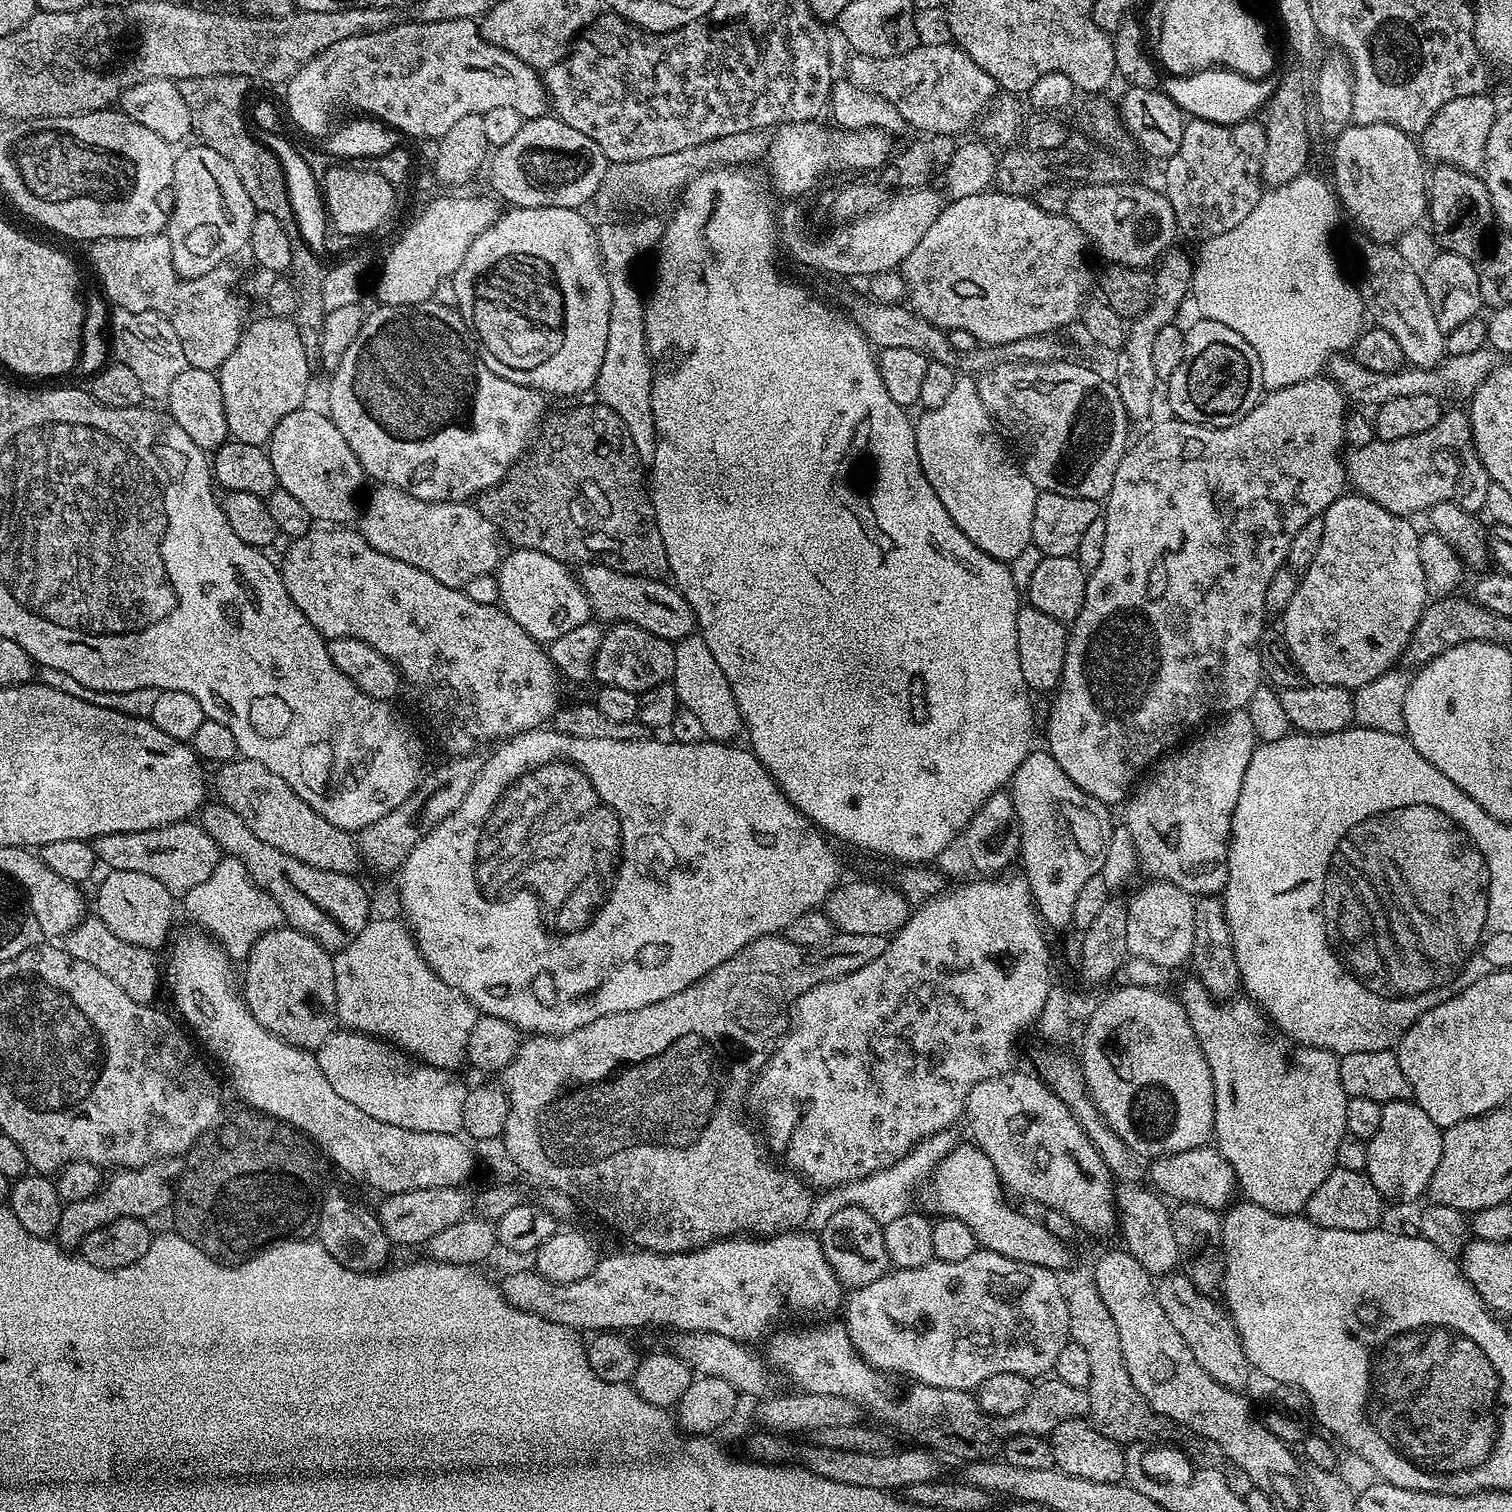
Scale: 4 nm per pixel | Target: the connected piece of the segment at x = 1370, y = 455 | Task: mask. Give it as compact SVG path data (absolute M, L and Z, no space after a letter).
M1467 411L1448 412L1441 415L1436 425L1406 438L1382 440L1373 438L1368 444L1351 449L1352 456L1346 460L1346 476L1359 495L1375 502L1395 516L1410 518L1414 514L1427 513L1438 503L1454 503L1465 511L1476 514L1484 508L1486 490L1490 483L1488 471L1476 453L1472 440L1472 425Z

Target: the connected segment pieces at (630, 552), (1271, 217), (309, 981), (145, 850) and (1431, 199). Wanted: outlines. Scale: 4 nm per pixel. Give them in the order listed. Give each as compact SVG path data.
M599 402L591 403L568 408L549 420L547 417L542 424L544 433L540 436L540 445L525 462L520 480L505 478L479 493L480 513L516 548L538 550L555 560L595 562L631 576L664 580L669 575L666 546L658 530L646 472L640 469L642 461L638 450L634 450L630 430L626 430L626 422L622 422L614 410Z
M1302 174L1284 185L1265 191L1261 195L1258 205L1241 224L1234 226L1234 229L1228 230L1224 234L1215 236L1213 239L1203 241L1199 245L1200 257L1195 257L1192 270L1190 292L1193 297L1196 295L1196 308L1200 311L1199 315L1206 320L1222 322L1222 326L1230 326L1230 330L1242 334L1242 338L1246 338L1246 342L1250 342L1250 346L1254 346L1254 354L1258 354L1258 362L1262 362L1262 382L1265 389L1268 390L1294 386L1295 384L1302 384L1306 380L1317 379L1325 371L1333 353L1347 353L1355 345L1360 333L1366 328L1366 313L1359 287L1342 274L1332 246L1334 228L1338 222L1338 214L1340 215L1339 199L1329 183L1327 185L1318 177L1308 175Z
M281 926L262 934L258 942L250 950L250 954L243 961L244 967L244 992L242 988L242 999L247 1004L250 1014L254 1018L260 1016L264 1020L262 1026L266 1030L276 1028L274 1034L284 1039L286 1043L293 1044L295 1048L303 1048L306 1044L313 1044L316 1049L316 1040L327 1032L330 1037L337 1031L338 1017L336 1015L336 987L334 986L333 953L323 948L314 938L302 934L297 928Z
M192 820L170 823L146 831L115 832L114 834L106 834L106 837L108 837L108 840L101 840L97 836L95 838L100 844L97 844L95 840L92 840L90 844L92 848L100 848L100 853L96 855L96 860L101 865L106 864L106 868L110 870L135 870L138 873L148 874L152 878L157 878L158 882L161 882L162 885L170 890L174 898L183 898L196 885L204 882L213 872L214 866L222 855L213 839L203 830L203 827Z
M1436 166L1430 172L1428 186L1427 219L1437 236L1443 251L1454 252L1460 257L1477 259L1488 227L1493 227L1494 213L1488 187L1479 175L1466 172L1463 168Z

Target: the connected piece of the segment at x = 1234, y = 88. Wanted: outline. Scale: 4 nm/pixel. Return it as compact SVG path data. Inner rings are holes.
M1211 68L1200 69L1199 72L1193 72L1188 76L1169 75L1162 82L1162 90L1167 93L1168 99L1174 101L1187 115L1199 120L1212 121L1215 124L1237 124L1238 121L1249 119L1255 112L1268 102L1273 93L1275 93L1280 81L1277 73L1272 73L1262 79L1250 79L1238 72L1232 72L1228 69Z

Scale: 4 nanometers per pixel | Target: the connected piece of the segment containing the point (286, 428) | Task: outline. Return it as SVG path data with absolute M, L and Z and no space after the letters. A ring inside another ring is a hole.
M303 406L284 416L269 436L266 451L279 487L294 495L315 521L342 524L355 515L363 468L331 417L321 412Z

